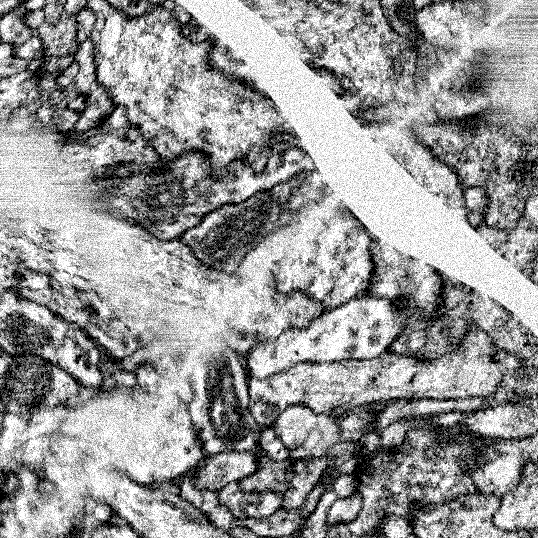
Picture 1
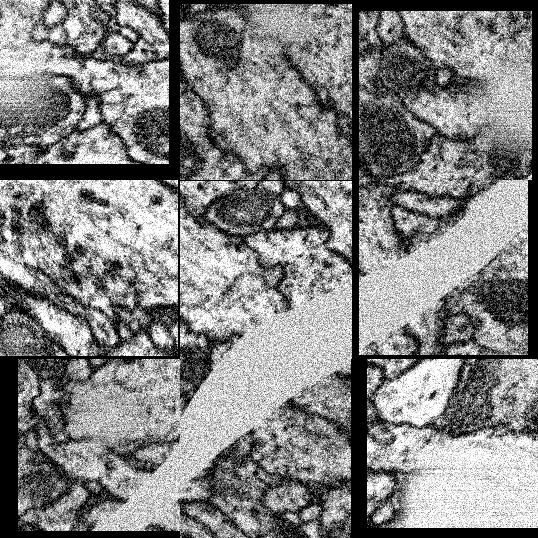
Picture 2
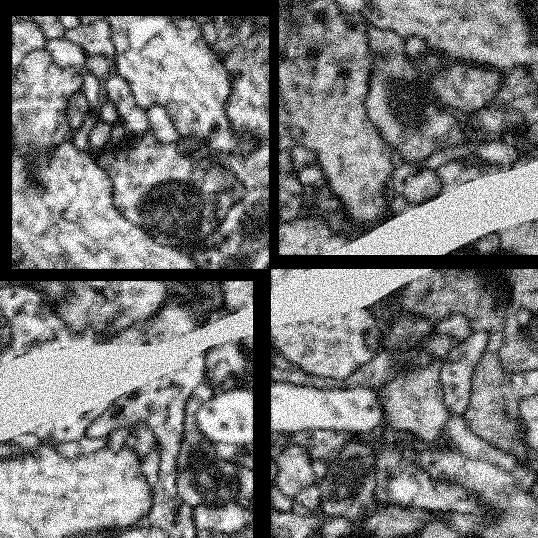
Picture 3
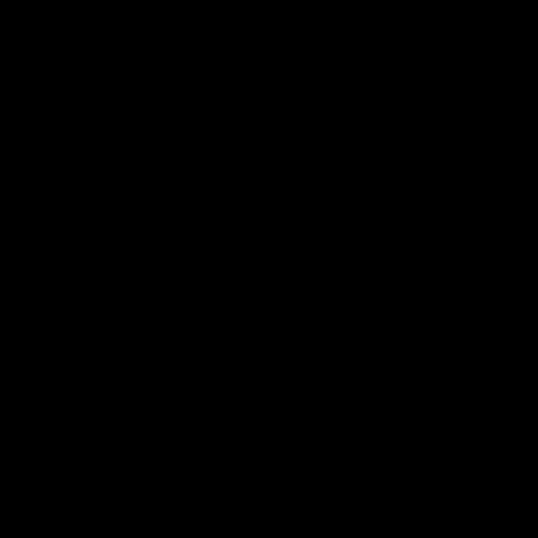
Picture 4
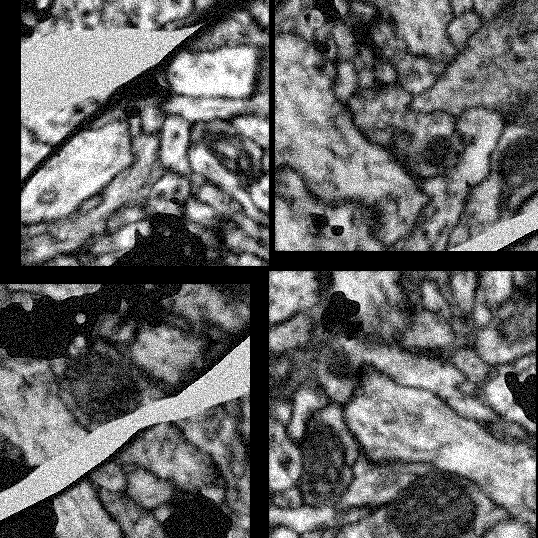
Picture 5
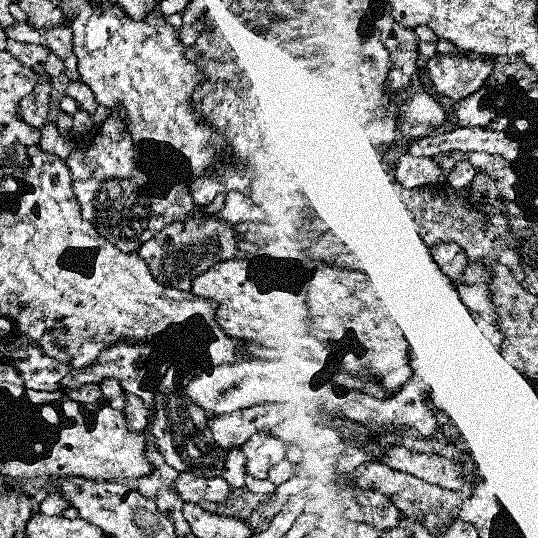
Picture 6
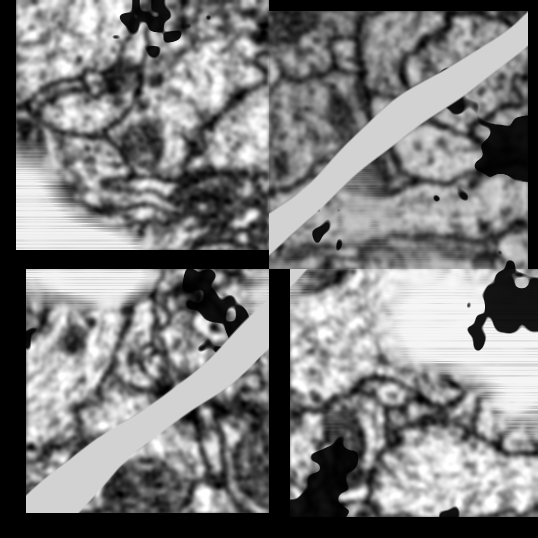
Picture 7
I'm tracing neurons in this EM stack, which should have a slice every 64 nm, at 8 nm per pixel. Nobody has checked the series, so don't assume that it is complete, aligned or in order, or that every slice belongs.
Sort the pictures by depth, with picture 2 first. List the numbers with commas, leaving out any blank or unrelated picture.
2, 7, 1, 6, 3, 5

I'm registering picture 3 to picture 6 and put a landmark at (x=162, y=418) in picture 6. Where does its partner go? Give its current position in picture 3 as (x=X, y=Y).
(x=179, y=449)

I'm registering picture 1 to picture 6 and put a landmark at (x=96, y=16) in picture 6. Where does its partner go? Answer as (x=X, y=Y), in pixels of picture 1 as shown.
(x=105, y=19)

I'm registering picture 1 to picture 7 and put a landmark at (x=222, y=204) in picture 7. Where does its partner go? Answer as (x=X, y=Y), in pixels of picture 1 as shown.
(x=299, y=177)

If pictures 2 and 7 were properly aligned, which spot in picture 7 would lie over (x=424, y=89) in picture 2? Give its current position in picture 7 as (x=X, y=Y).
(x=109, y=95)

